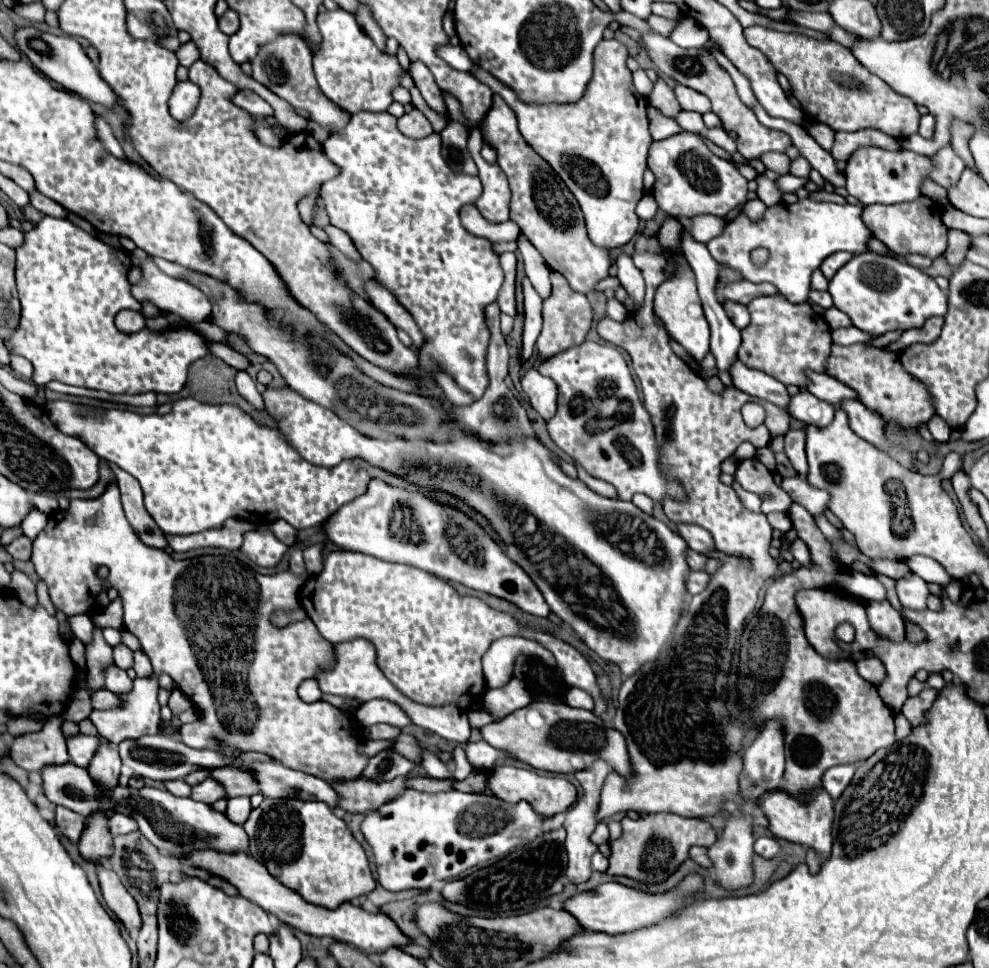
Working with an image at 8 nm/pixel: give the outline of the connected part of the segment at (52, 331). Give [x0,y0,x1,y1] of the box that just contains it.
[4,216,208,394]

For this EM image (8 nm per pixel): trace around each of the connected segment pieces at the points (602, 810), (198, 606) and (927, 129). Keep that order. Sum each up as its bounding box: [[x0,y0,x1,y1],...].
[[596,252,792,822],[32,484,368,784],[920,114,936,138]]

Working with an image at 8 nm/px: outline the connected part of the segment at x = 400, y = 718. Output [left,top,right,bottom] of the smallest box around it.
[356,700,408,728]

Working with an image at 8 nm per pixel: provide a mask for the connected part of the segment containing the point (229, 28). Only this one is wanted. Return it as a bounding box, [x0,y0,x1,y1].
[218,10,238,34]

